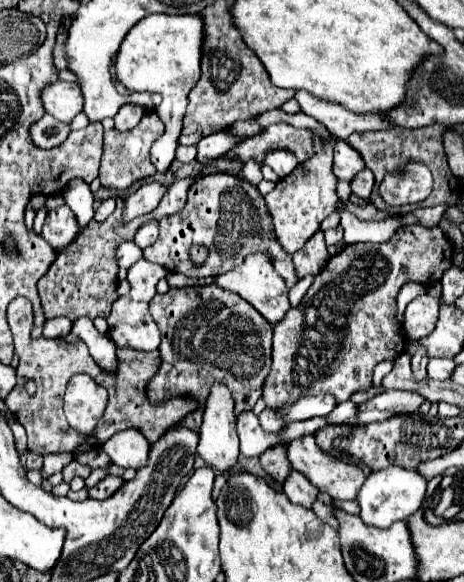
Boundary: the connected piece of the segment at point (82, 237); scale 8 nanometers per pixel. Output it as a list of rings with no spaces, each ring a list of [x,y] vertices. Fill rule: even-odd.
[[[194,178],[176,180],[168,188],[166,196],[162,198],[160,206],[154,212],[146,216],[138,216],[130,222],[124,222],[124,208],[126,208],[124,198],[114,196],[116,200],[114,214],[106,222],[94,222],[94,220],[88,222],[88,226],[82,228],[78,238],[58,254],[58,258],[52,262],[48,272],[40,278],[38,294],[46,318],[56,318],[56,316],[66,316],[70,320],[76,320],[80,316],[86,316],[90,320],[94,320],[96,316],[106,318],[110,306],[118,298],[118,262],[114,258],[114,250],[118,248],[118,244],[126,240],[134,240],[134,234],[138,226],[142,226],[142,222],[150,222],[150,218],[162,220],[164,216],[178,214],[178,210],[186,206],[186,194],[190,190],[190,182],[194,182]]]

